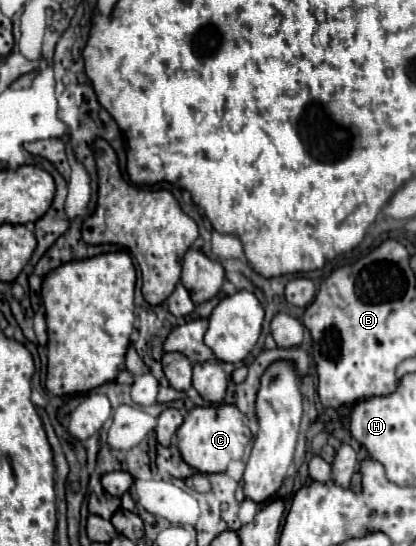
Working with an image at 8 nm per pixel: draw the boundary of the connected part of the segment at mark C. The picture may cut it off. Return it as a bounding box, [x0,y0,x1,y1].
[176,405,250,473]

